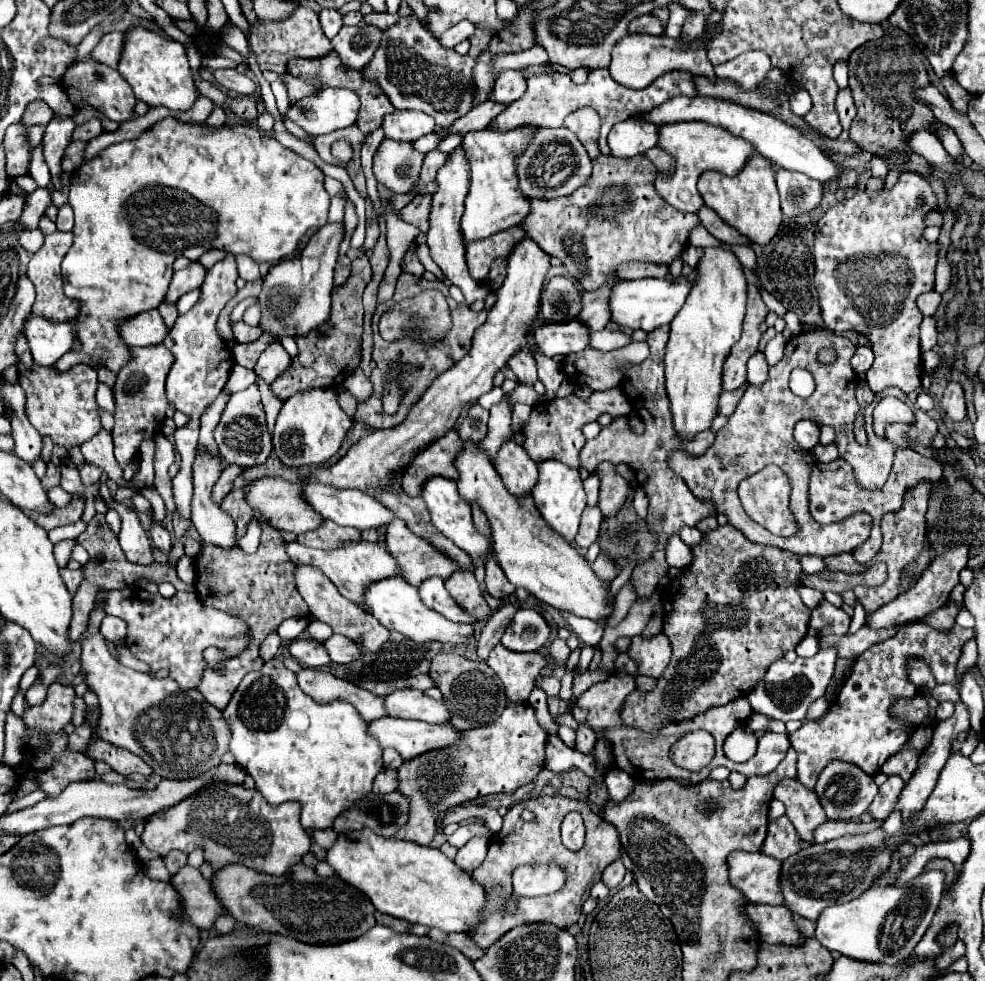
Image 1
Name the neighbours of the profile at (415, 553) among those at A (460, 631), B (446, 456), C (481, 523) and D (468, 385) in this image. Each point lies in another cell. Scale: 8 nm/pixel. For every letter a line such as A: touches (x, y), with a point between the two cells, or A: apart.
A: touches (407, 581)
B: apart
C: apart
D: touches (427, 541)

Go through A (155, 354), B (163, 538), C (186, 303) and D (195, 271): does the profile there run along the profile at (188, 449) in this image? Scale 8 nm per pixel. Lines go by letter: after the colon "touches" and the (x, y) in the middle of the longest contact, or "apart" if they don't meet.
A: touches (167, 372)
B: apart
C: touches (193, 304)
D: touches (203, 280)

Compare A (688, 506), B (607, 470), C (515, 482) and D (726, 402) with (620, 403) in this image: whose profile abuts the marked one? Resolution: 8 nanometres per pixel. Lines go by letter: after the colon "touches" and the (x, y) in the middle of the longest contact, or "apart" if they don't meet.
A: touches (627, 398)
B: apart
C: touches (529, 455)
D: apart

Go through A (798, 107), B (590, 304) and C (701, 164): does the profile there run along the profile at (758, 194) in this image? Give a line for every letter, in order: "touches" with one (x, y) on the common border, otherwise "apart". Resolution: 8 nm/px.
A: apart
B: apart
C: touches (721, 173)

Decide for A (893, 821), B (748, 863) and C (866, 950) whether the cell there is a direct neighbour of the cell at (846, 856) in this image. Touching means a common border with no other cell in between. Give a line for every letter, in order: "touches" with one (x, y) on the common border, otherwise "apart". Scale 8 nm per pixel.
A: touches (888, 833)
B: touches (778, 883)
C: touches (842, 903)

